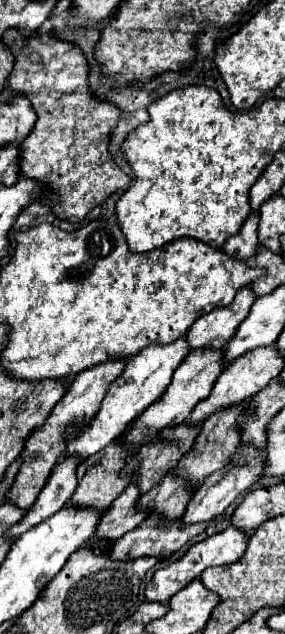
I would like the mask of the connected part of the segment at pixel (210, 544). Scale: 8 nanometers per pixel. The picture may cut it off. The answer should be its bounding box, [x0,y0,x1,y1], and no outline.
[146,525,248,603]

